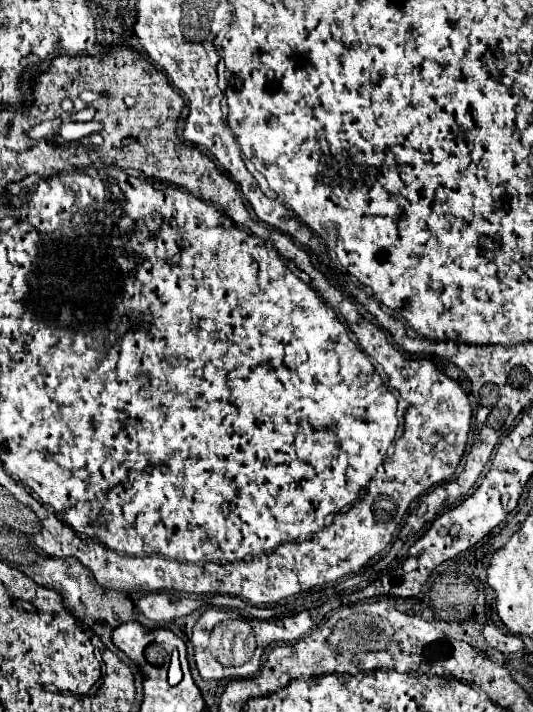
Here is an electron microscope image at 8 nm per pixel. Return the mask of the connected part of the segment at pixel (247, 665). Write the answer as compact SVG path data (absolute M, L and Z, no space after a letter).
M208 609L200 615L192 629L190 641L194 643L194 659L196 669L202 679L226 679L226 677L252 677L260 667L258 641L250 621L242 615L222 609Z

